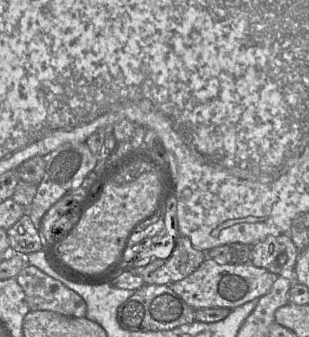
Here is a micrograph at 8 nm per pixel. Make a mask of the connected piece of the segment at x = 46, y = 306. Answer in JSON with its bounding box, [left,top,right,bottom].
[16,266,87,317]

